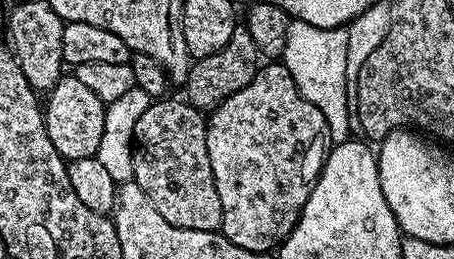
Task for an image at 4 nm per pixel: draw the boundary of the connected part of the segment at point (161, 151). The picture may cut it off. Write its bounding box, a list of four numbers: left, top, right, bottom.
[133,97,222,231]

